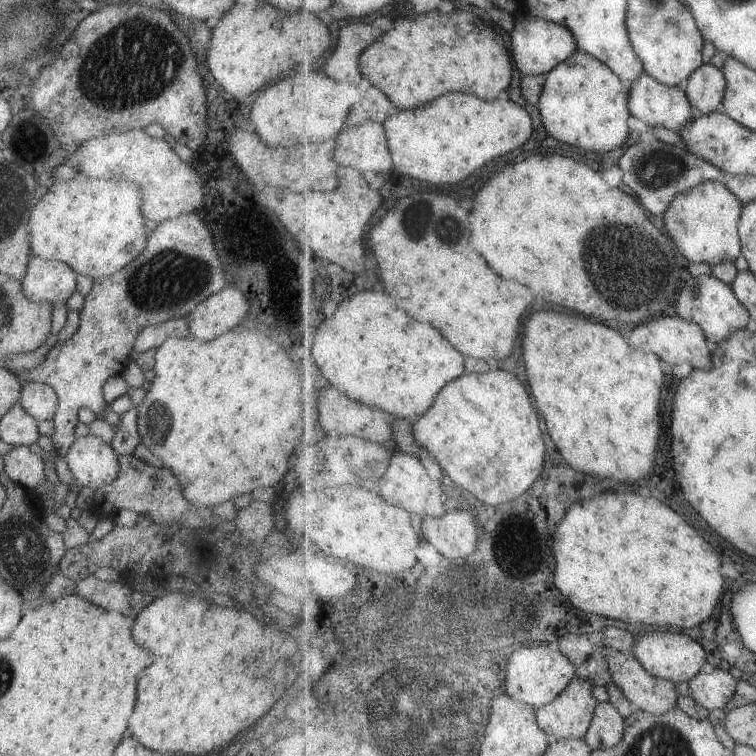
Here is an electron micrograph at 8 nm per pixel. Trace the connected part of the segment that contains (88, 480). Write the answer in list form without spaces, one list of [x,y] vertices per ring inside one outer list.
[[[92,434],[76,438],[64,459],[79,488],[88,486],[96,491],[120,474],[118,455],[112,445]]]

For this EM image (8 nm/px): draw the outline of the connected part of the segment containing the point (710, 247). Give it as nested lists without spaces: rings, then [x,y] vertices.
[[[708,180],[682,192],[664,215],[662,225],[672,235],[684,257],[690,258],[692,263],[716,266],[736,261],[743,254],[741,222],[745,205],[726,182]]]

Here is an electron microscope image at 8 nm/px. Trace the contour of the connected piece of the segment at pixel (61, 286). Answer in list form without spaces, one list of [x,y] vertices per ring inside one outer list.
[[[32,254],[24,278],[22,292],[32,302],[65,302],[77,290],[77,272],[60,261]]]

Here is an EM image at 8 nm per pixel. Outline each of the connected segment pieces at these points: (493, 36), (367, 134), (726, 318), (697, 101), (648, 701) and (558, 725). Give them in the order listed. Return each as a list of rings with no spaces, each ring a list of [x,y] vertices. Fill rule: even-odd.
[[[458,10],[454,14],[428,12],[426,16],[418,16],[416,20],[412,20],[412,16],[400,18],[396,22],[396,28],[390,30],[382,38],[382,42],[378,40],[366,49],[362,67],[364,76],[386,94],[390,94],[390,98],[400,108],[416,110],[448,92],[466,92],[478,94],[487,101],[496,100],[504,90],[510,88],[514,80],[514,62],[512,52],[508,50],[508,44],[502,34],[498,34],[492,26],[486,26],[486,22],[476,14]]]
[[[368,122],[364,126],[347,126],[340,136],[338,160],[344,166],[354,166],[362,172],[381,173],[394,170],[396,162],[390,150],[385,123]],[[362,156],[362,162],[360,162]]]
[[[715,275],[691,278],[683,287],[679,296],[678,312],[682,318],[690,322],[698,322],[706,331],[706,336],[710,342],[720,343],[728,340],[734,330],[748,328],[752,313],[749,307],[738,298],[733,285],[720,280]]]
[[[706,63],[688,78],[685,87],[698,112],[712,114],[723,109],[729,82],[723,68]]]
[[[605,647],[603,656],[608,660],[610,673],[614,682],[618,683],[627,694],[627,698],[634,703],[638,709],[642,709],[655,715],[663,715],[676,710],[680,690],[678,684],[666,679],[655,677],[646,670],[644,663],[638,660],[633,651],[620,651],[614,647]]]
[[[576,678],[554,701],[537,710],[539,722],[553,740],[587,738],[598,705],[594,685]]]

